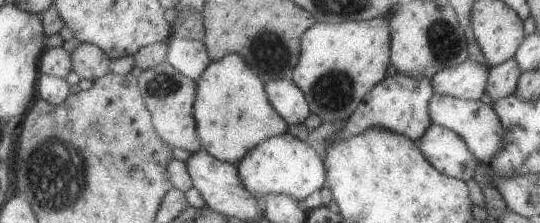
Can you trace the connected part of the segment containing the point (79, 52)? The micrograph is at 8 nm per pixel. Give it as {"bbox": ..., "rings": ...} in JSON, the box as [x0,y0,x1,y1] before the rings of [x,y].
{"bbox":[72,43,113,82],"rings":[[[81,43],[72,54],[74,71],[81,79],[94,82],[111,72],[113,60],[96,44]]]}

